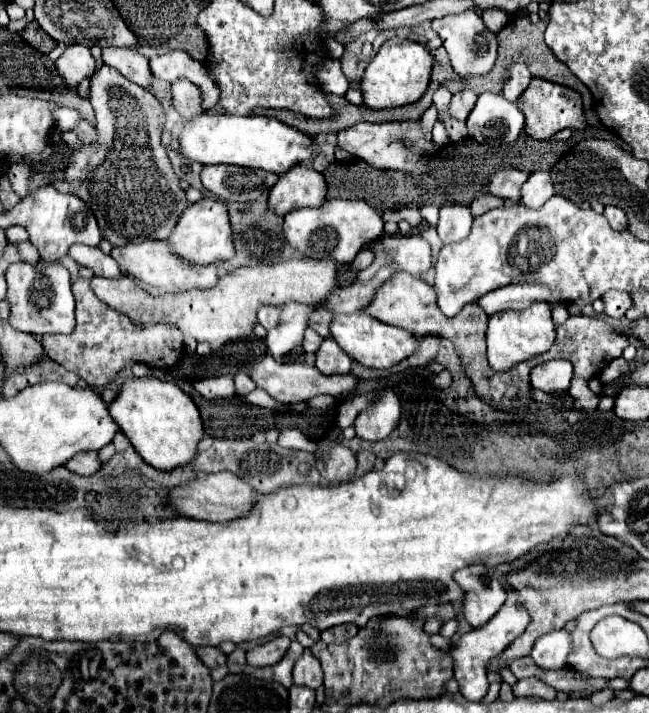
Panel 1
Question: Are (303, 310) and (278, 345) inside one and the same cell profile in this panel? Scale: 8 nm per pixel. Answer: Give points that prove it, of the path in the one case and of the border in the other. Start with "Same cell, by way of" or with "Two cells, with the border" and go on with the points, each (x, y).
Same cell, by way of (293, 328)

